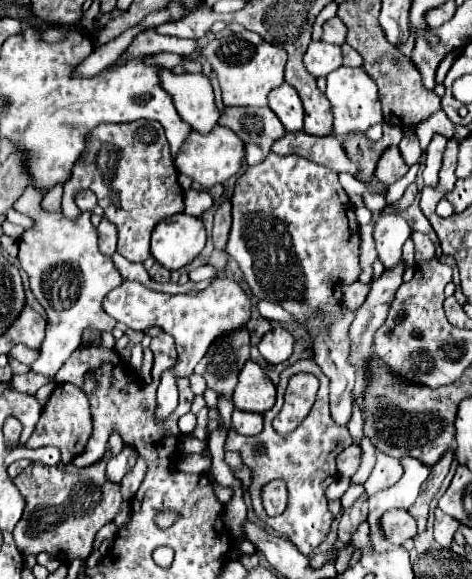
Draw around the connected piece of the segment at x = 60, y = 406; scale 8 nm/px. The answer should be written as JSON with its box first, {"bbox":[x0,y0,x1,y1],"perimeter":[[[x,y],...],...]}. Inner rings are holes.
{"bbox":[26,384,92,464],"perimeter":[[[58,384],[48,398],[42,416],[26,442],[28,448],[40,448],[40,446],[56,446],[62,452],[62,464],[70,464],[70,460],[86,448],[86,442],[92,434],[92,418],[90,418],[90,404],[82,390],[70,384]]]}

